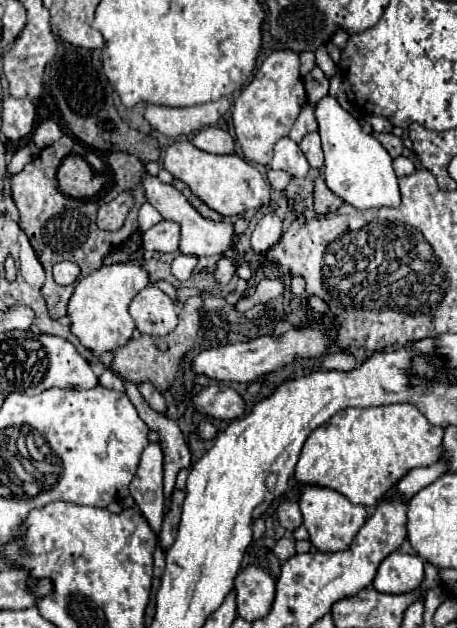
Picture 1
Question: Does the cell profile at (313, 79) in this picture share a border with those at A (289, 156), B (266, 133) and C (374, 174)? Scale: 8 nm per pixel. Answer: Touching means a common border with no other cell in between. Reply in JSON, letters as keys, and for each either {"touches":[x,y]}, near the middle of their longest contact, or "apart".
{"A":"apart","B":{"touches":[304,89]},"C":{"touches":[319,99]}}

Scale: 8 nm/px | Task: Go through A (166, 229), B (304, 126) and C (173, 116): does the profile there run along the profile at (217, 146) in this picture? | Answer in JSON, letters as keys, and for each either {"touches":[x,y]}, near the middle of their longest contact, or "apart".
{"A":"apart","B":"apart","C":{"touches":[202,128]}}

